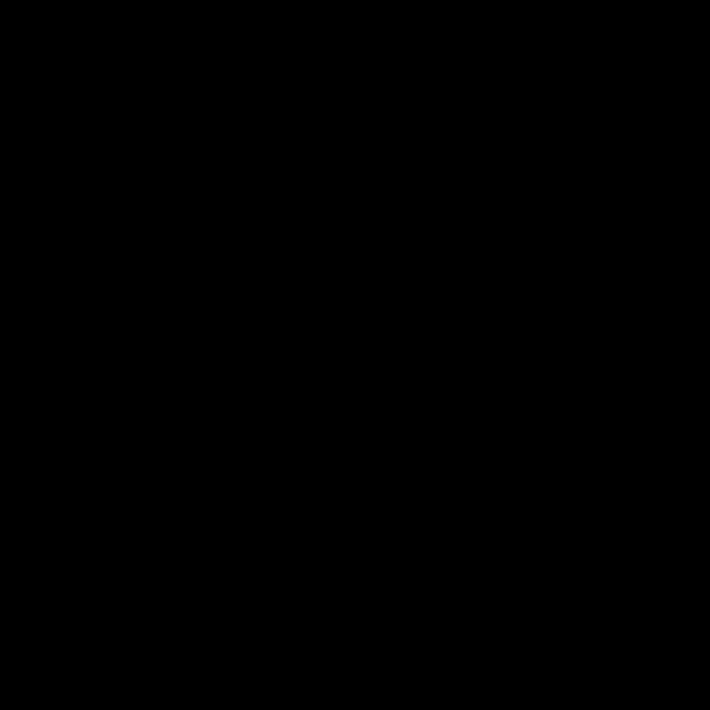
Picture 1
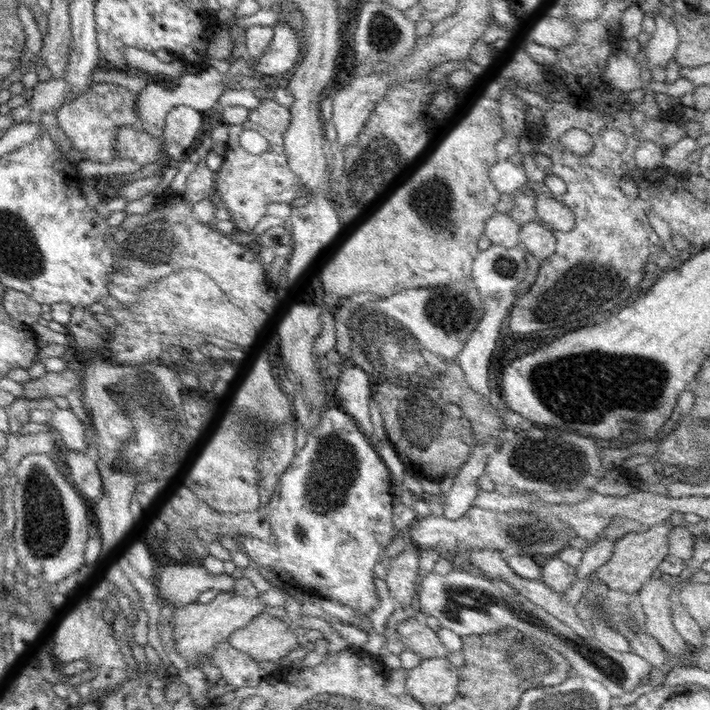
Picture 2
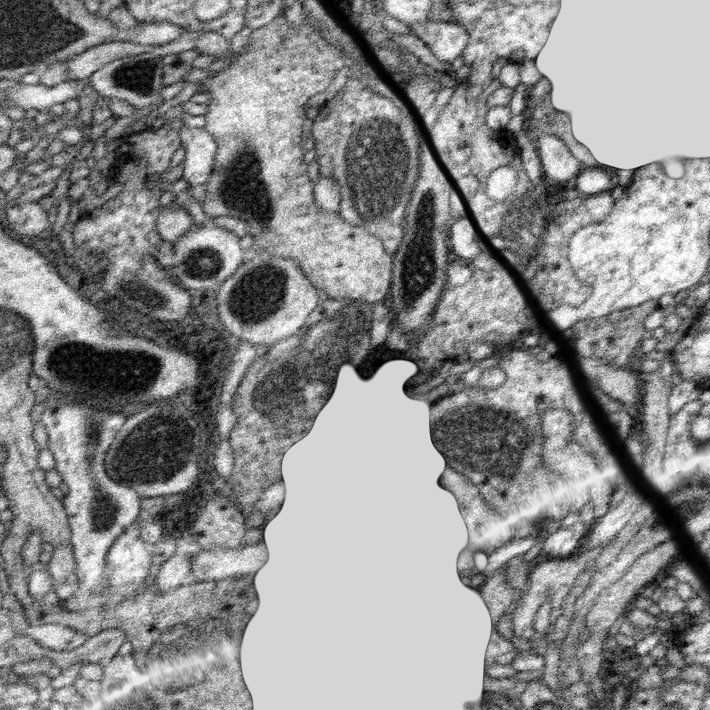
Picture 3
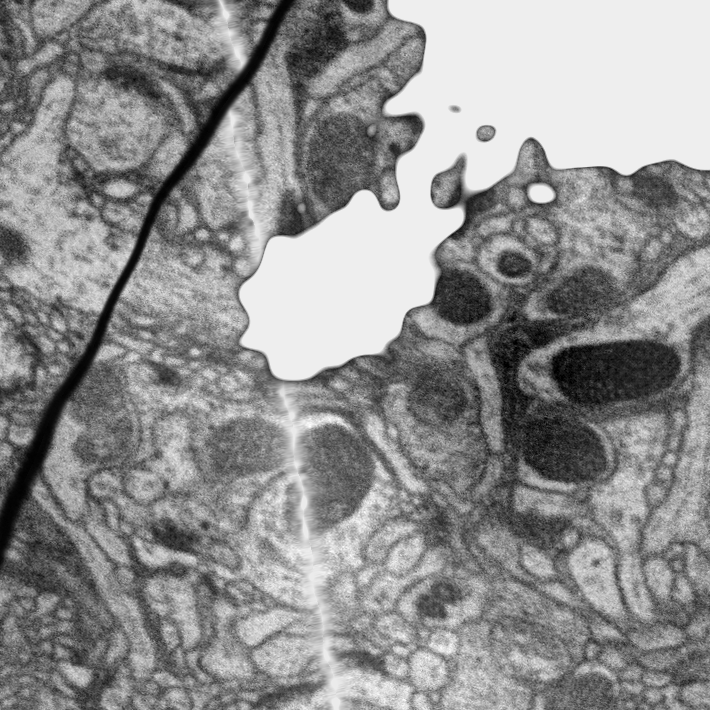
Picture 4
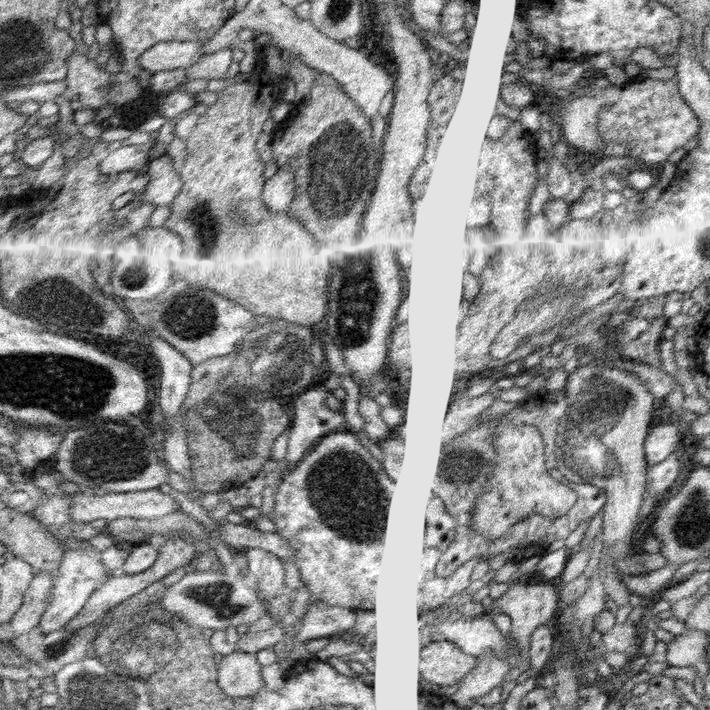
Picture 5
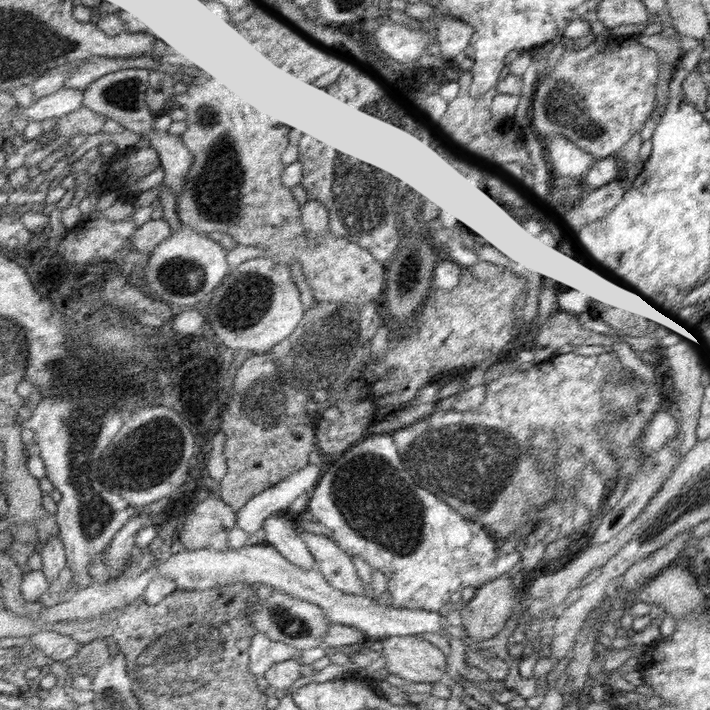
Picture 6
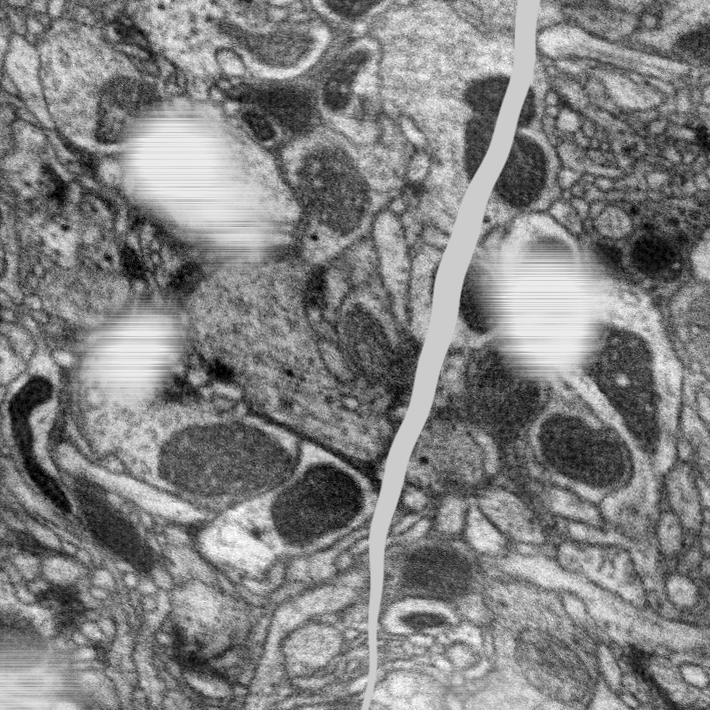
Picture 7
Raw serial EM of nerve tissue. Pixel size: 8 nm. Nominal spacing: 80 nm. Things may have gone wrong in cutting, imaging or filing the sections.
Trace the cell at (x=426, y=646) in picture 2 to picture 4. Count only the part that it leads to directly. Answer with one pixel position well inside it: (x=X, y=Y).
(x=393, y=627)

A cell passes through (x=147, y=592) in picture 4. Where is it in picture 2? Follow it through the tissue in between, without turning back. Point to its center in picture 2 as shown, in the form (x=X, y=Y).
(x=181, y=584)

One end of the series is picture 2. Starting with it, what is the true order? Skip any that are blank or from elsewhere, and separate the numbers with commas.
2, 5, 4, 3, 6, 7

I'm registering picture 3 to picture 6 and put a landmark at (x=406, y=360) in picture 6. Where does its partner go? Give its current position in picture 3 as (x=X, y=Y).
(x=424, y=344)

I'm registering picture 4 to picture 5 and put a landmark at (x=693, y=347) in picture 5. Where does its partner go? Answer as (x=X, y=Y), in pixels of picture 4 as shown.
(x=38, y=360)

